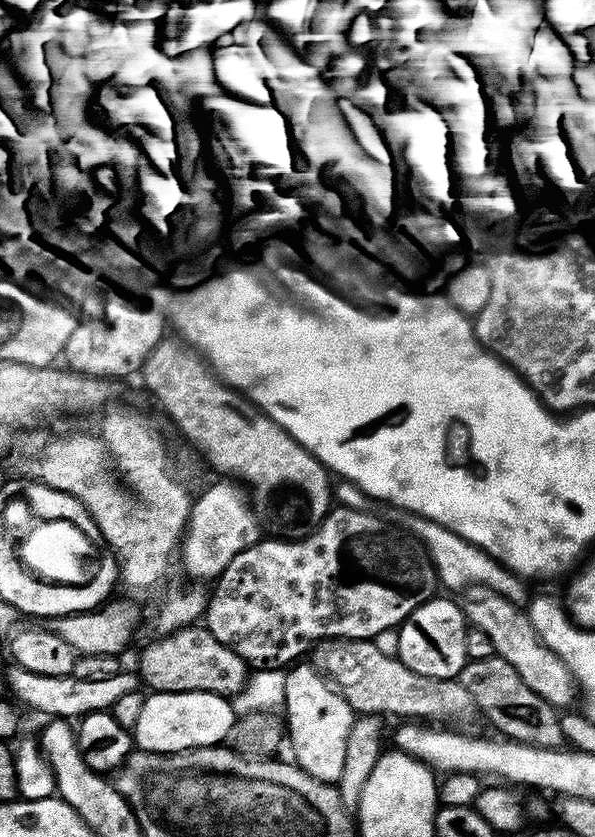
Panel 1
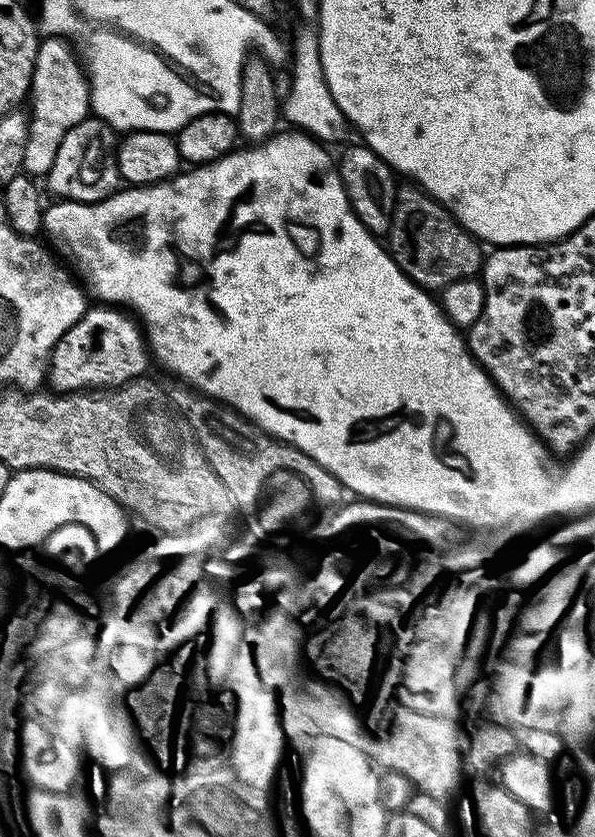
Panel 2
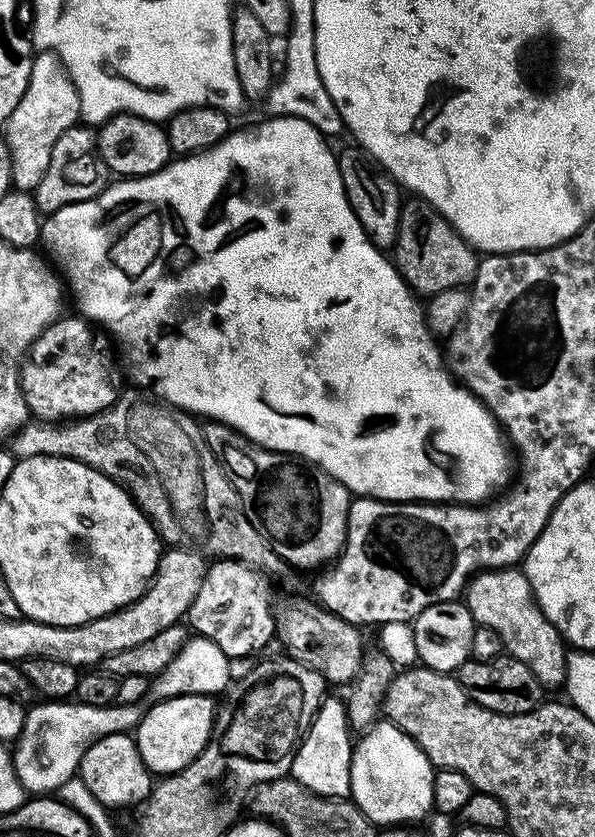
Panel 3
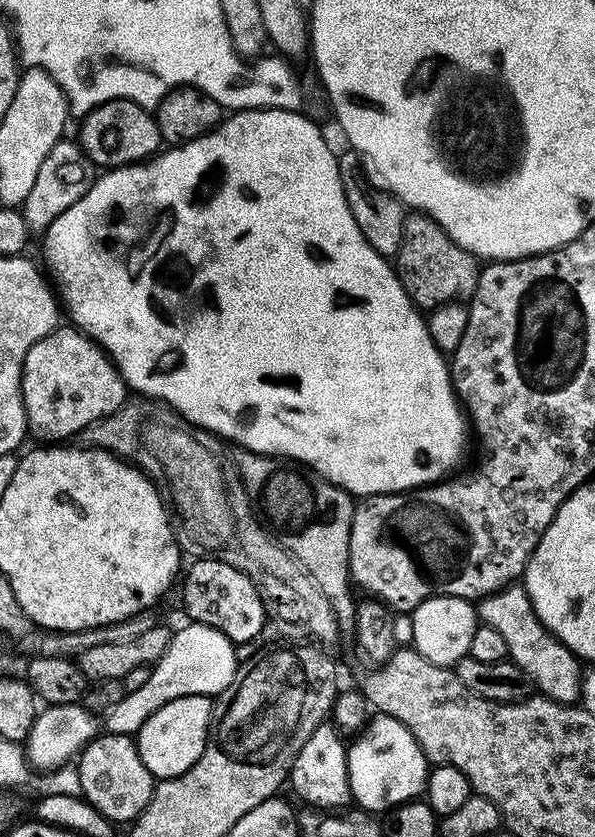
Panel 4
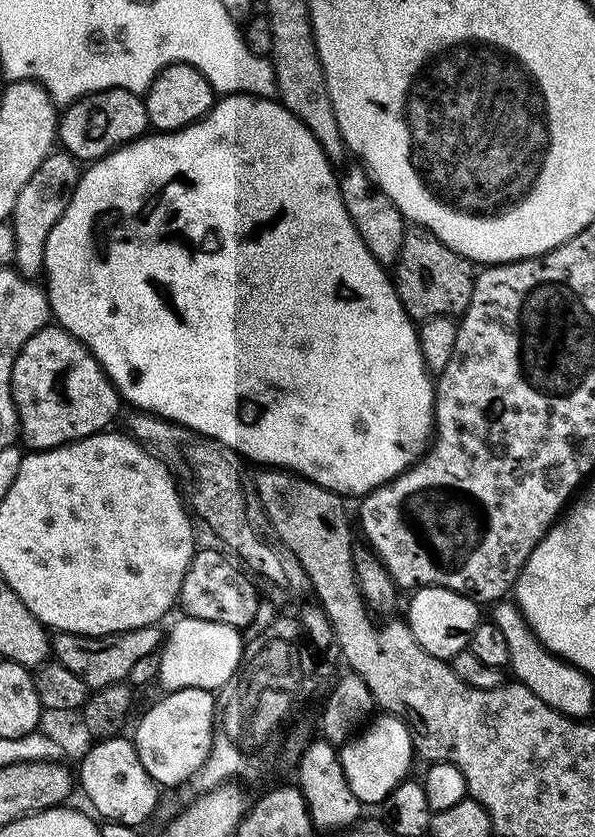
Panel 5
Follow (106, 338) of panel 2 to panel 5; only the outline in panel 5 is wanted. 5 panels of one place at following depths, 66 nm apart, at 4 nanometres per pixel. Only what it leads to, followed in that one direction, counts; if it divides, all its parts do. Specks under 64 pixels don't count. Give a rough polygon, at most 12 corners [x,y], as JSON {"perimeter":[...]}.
{"perimeter":[[39,328],[12,371],[32,450],[105,431],[120,393],[81,340]]}

